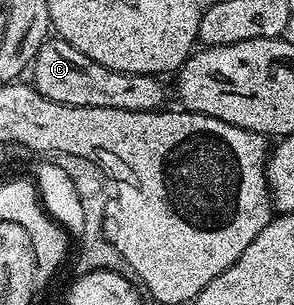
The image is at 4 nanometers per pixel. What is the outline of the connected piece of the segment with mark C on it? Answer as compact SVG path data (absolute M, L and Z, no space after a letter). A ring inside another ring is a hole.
M47 39L39 47L32 64L32 86L40 95L56 103L76 107L104 107L123 109L133 113L153 113L161 110L166 101L166 89L157 76L149 73L121 73L112 71L76 51L72 43L61 39Z

